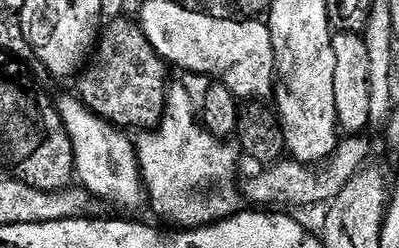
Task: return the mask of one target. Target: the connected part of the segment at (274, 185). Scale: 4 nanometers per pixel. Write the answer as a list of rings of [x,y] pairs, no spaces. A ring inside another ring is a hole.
[[[348,136],[339,144],[324,166],[325,173],[291,159],[283,159],[277,165],[266,168],[261,176],[247,185],[245,199],[261,209],[289,209],[285,207],[311,207],[328,204],[346,187],[347,183],[362,170],[371,153],[371,145],[364,136]],[[346,139],[346,140],[345,140]],[[267,206],[267,207],[265,207]],[[281,206],[281,207],[277,207]]]

